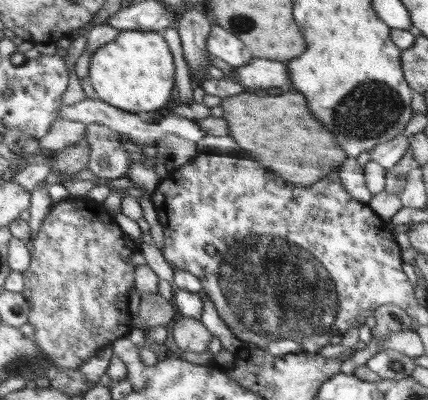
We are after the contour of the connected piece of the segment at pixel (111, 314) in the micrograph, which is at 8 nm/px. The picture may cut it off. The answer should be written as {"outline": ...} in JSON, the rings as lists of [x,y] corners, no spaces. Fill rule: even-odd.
{"outline":[[[70,195],[65,200],[51,206],[50,213],[42,221],[36,237],[32,239],[32,245],[34,249],[31,251],[30,264],[23,272],[25,286],[22,291],[22,295],[29,303],[27,323],[34,326],[34,335],[32,335],[31,339],[36,343],[36,347],[40,349],[40,353],[46,355],[46,359],[48,359],[48,363],[52,367],[76,369],[82,365],[90,364],[93,358],[97,354],[100,354],[103,349],[111,346],[114,341],[120,340],[120,337],[124,337],[128,331],[132,331],[133,315],[130,314],[130,309],[128,309],[128,297],[130,297],[130,287],[134,285],[134,269],[137,269],[137,266],[132,263],[132,255],[138,251],[138,247],[136,247],[136,243],[126,233],[120,231],[120,227],[116,225],[116,221],[106,213],[106,209],[100,203],[96,203],[96,201],[92,201],[89,198],[73,197]]]}

